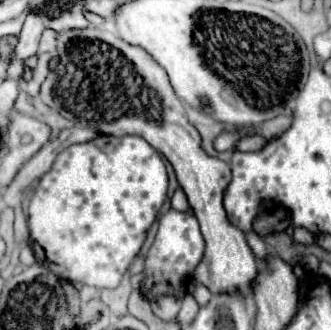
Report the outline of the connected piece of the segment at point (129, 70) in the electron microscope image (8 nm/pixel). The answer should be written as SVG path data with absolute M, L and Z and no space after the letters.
M84 28L68 30L64 34L66 36L60 36L56 42L56 56L60 62L50 70L40 90L42 102L54 110L72 112L76 122L86 128L98 128L102 134L138 134L156 152L164 154L176 170L178 182L188 196L206 240L204 258L195 268L193 279L210 289L212 294L234 290L248 294L258 264L245 234L228 222L224 212L222 198L232 178L231 169L224 160L204 152L202 138L188 122L184 104L174 94L164 68L160 68L144 48L128 44L106 30Z

